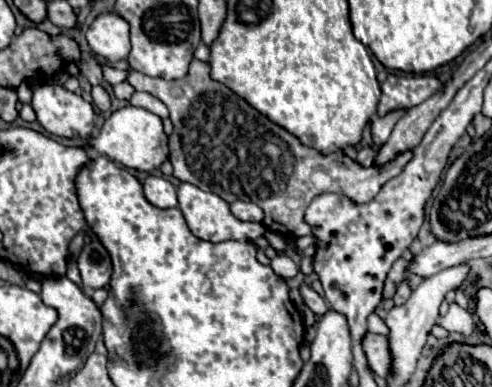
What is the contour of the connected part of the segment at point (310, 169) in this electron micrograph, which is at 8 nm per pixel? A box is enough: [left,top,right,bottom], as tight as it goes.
[128,60,414,236]

